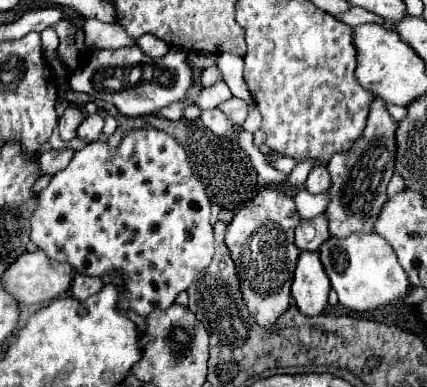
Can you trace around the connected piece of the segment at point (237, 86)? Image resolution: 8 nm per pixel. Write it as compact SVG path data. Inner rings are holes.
M230 53L218 55L218 69L222 71L222 77L228 83L232 95L246 99L246 101L252 101L252 97L244 85L244 79L242 79L242 67L244 67L244 61L240 57L230 55Z

